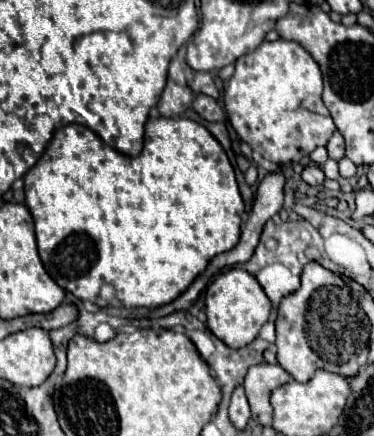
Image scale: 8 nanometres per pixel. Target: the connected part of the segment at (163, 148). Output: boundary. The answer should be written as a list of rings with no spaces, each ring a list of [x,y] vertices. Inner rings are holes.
[[[188,118],[148,120],[146,136],[144,136],[144,150],[138,158],[126,158],[120,152],[116,152],[114,148],[108,148],[108,144],[104,144],[100,140],[100,136],[96,136],[96,132],[92,132],[90,128],[86,128],[82,124],[62,126],[60,130],[56,130],[52,142],[44,150],[44,154],[38,158],[38,162],[26,172],[24,192],[26,192],[26,206],[34,218],[34,224],[36,224],[38,252],[40,252],[46,272],[56,280],[56,284],[60,288],[64,288],[70,294],[74,294],[76,298],[88,300],[88,302],[98,302],[102,284],[112,284],[116,290],[114,300],[110,302],[112,306],[120,306],[120,308],[130,310],[130,308],[140,308],[140,306],[158,308],[162,304],[170,304],[194,282],[194,278],[198,274],[202,274],[206,270],[208,262],[216,254],[232,250],[240,240],[240,216],[244,214],[244,202],[242,202],[242,196],[240,196],[240,190],[236,184],[234,168],[232,168],[224,148],[220,146],[220,142],[202,124],[188,120]]]

